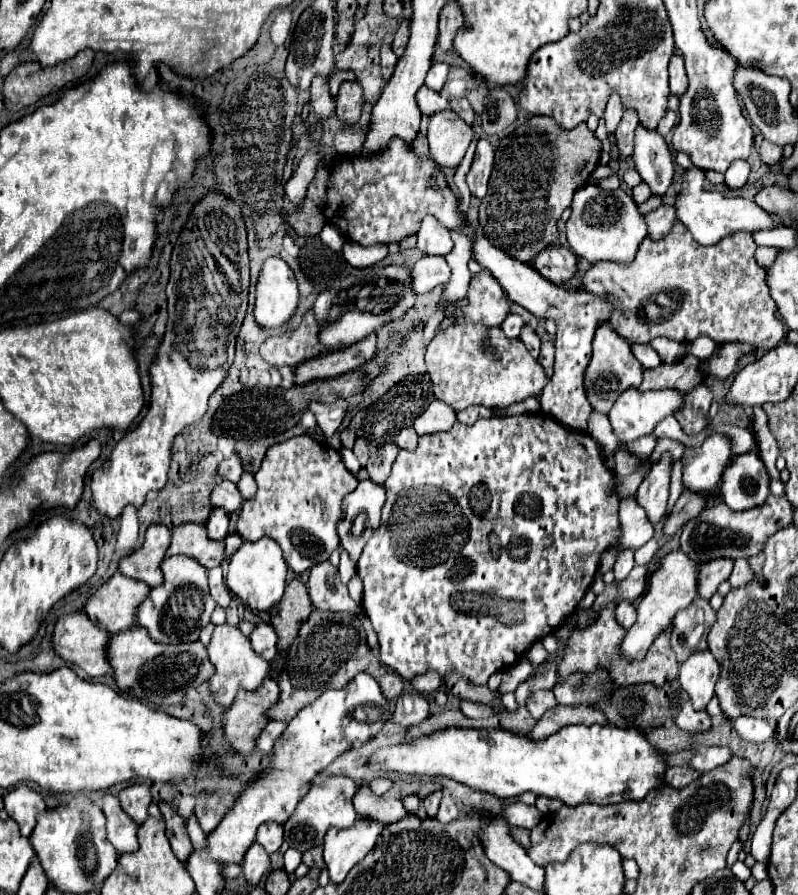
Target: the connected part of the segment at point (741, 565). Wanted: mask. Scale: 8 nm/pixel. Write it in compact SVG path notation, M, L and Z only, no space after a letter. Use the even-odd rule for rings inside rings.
M745 559L735 561L735 571L733 571L731 577L729 577L731 589L737 589L737 587L741 587L743 583L747 583L747 581L751 581L751 579L753 579L753 575L751 575L751 569L749 569L747 561L745 561Z

